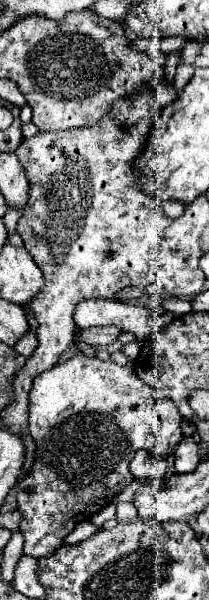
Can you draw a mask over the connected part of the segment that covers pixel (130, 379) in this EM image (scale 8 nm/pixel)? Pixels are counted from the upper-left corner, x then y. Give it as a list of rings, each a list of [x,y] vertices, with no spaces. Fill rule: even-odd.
[[[78,354],[66,362],[58,362],[52,370],[34,378],[28,400],[30,434],[36,442],[36,458],[30,474],[18,482],[18,510],[24,516],[20,522],[24,554],[32,558],[52,556],[76,524],[90,520],[90,516],[110,504],[122,488],[134,482],[128,464],[138,450],[144,449],[162,460],[173,453],[173,447],[183,436],[180,428],[182,416],[172,400],[164,392],[144,384],[132,366],[122,368],[110,360],[102,362],[98,358]],[[94,414],[98,416],[98,422],[94,422],[94,418],[84,418]]]

